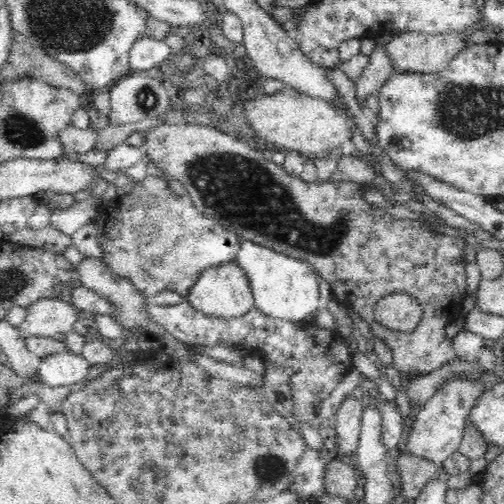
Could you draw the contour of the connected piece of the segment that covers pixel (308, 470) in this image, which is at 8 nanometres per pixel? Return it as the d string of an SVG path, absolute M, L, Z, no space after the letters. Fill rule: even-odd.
M306 444L304 454L298 458L296 468L290 474L290 490L312 500L326 494L324 486L326 460L322 457L323 452L312 450Z

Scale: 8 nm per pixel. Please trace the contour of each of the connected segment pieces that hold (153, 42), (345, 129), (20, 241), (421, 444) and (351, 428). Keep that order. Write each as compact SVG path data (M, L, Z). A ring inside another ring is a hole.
M140 37L130 48L129 68L131 72L146 72L157 68L173 51L163 40L155 37Z
M285 86L276 94L248 100L244 104L244 111L252 132L270 145L283 148L285 152L326 155L331 149L340 148L352 137L351 122L341 110L320 98L300 93L289 86Z
M52 225L45 226L41 229L32 229L26 227L11 235L5 235L4 238L10 242L24 247L35 249L44 249L48 252L62 255L62 252L72 246L72 237L64 234L60 229Z
M468 377L448 379L448 382L427 400L424 407L416 412L417 416L413 418L404 454L418 456L429 460L434 465L442 466L447 458L459 450L466 418L476 402L476 398L480 396L480 392L484 392L491 386L490 383L484 383L481 379L468 379Z
M350 395L345 396L335 414L335 431L337 434L335 451L340 460L357 450L362 415L362 402L351 398Z

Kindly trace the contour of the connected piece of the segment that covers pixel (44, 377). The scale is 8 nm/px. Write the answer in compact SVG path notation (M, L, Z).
M54 354L41 360L37 370L37 379L48 386L70 386L86 378L92 364L82 355Z

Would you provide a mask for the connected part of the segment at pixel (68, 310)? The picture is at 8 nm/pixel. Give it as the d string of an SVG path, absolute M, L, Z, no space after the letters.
M61 298L39 300L26 307L26 310L24 322L16 326L17 334L24 340L66 335L74 328L74 323L80 316L73 303L67 303Z

